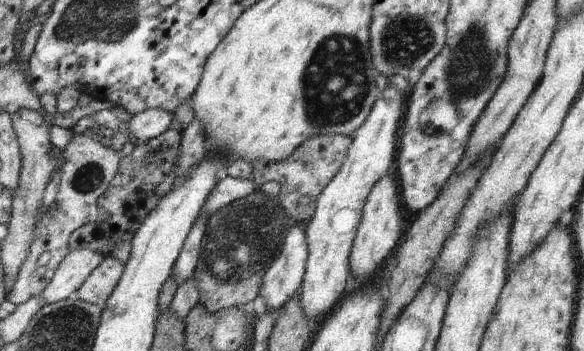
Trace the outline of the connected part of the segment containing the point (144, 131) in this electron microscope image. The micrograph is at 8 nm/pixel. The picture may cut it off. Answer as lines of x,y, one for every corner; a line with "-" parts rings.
162,108
144,110
132,115
126,126
129,133
134,135
136,144
148,142
170,128
173,116
173,112
166,112

